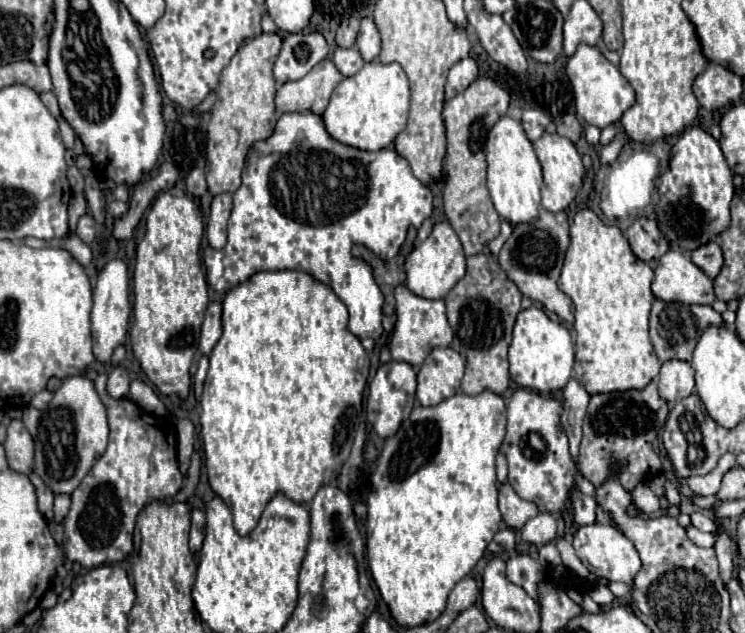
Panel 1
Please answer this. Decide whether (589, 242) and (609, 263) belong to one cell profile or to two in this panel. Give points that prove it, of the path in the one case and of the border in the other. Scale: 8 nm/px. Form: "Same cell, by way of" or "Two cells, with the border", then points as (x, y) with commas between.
Same cell, by way of (597, 254)

